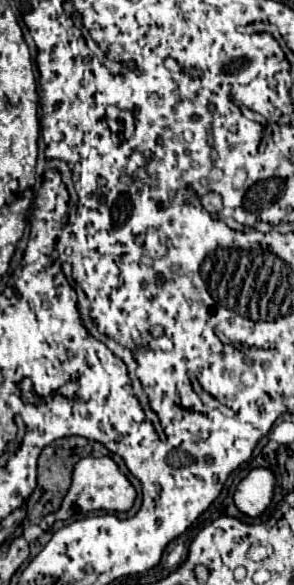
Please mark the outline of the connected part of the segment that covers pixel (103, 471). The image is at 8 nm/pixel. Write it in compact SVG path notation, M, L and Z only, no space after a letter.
M85 457L79 459L73 467L71 473L71 487L63 499L63 505L59 509L59 513L47 517L49 525L55 519L69 519L75 515L77 509L81 509L83 513L95 511L95 509L105 509L105 511L127 511L131 509L135 501L135 489L129 483L129 479L119 471L117 463L111 457Z

